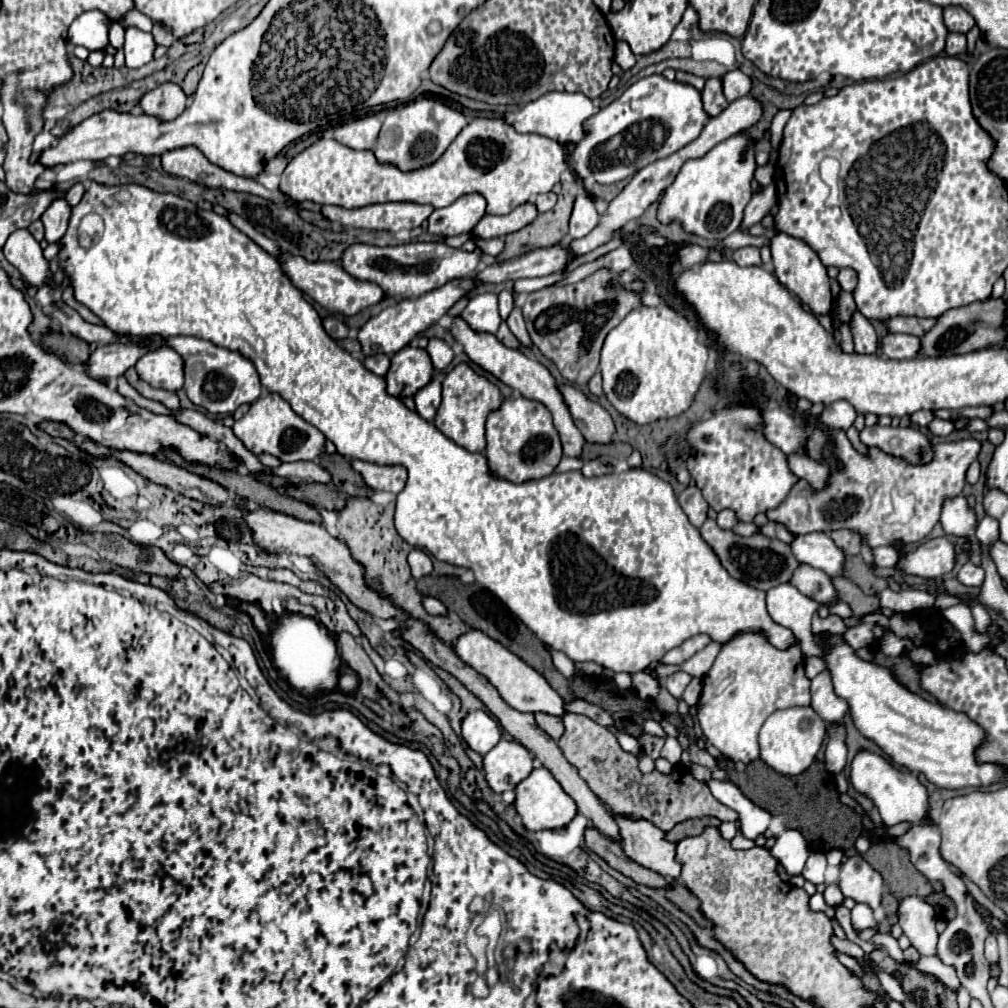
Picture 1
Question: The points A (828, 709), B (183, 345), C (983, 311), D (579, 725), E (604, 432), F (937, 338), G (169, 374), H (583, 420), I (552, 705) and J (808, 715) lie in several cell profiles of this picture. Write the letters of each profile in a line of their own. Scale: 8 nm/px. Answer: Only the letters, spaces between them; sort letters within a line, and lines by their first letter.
A
B
C F
D
E H
G
I
J

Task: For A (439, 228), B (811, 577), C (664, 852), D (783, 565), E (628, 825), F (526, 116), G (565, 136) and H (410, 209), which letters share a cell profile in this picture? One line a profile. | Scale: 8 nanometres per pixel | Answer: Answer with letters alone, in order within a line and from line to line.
A
B
C E
D
F G
H

